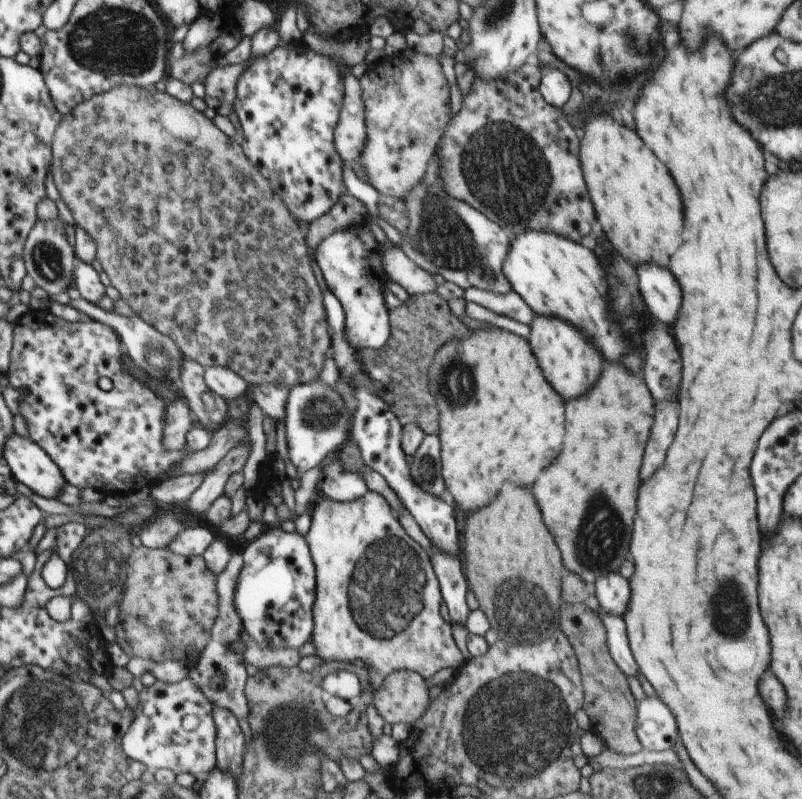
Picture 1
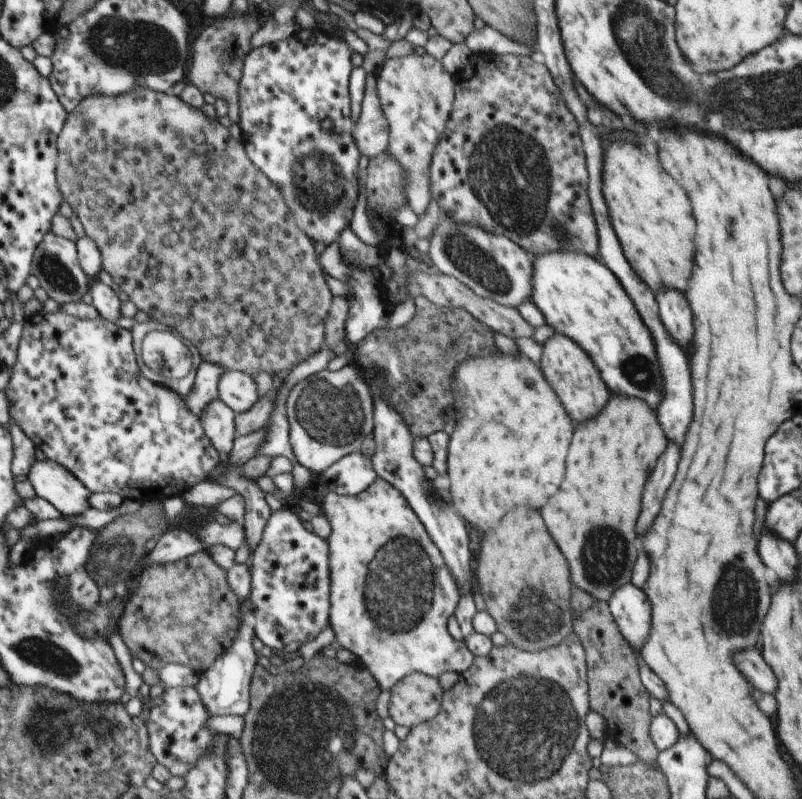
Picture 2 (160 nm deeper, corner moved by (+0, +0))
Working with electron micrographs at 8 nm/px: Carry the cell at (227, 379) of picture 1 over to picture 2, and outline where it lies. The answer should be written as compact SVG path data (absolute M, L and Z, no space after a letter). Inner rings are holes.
M225 370L218 383L219 399L235 414L246 413L259 399L254 377L242 371Z

